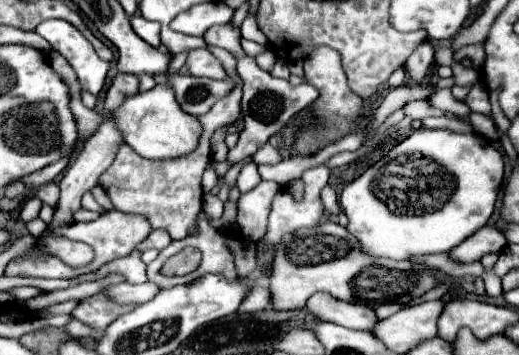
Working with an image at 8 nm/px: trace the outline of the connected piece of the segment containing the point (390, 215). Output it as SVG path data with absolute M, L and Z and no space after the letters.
M418 129L386 157L368 167L358 179L348 183L340 195L340 207L350 221L346 229L362 243L366 253L400 261L414 255L448 253L476 229L484 227L492 217L502 181L502 153L484 137L475 132L462 134L446 129Z

